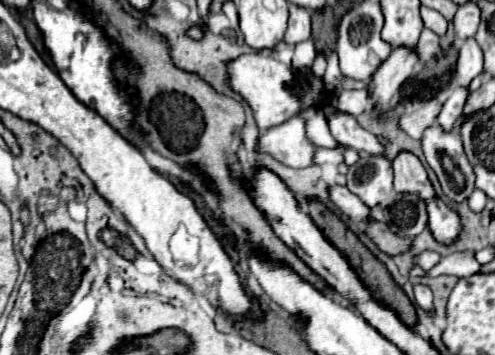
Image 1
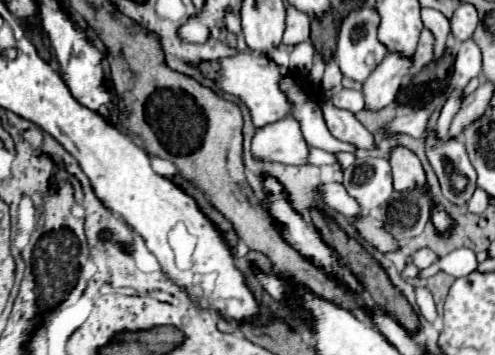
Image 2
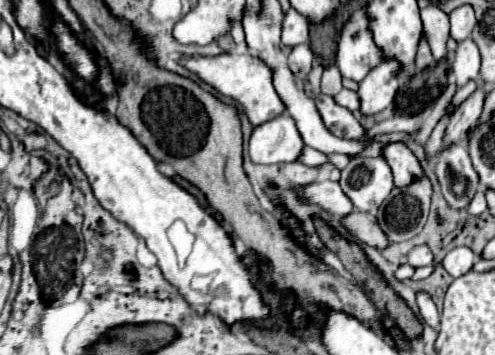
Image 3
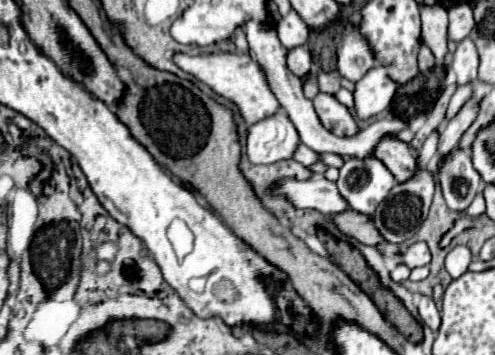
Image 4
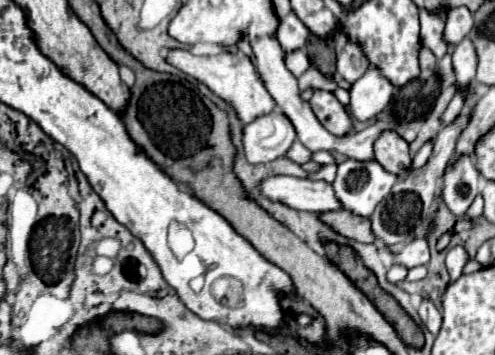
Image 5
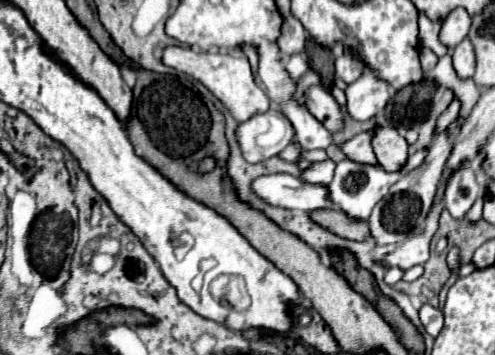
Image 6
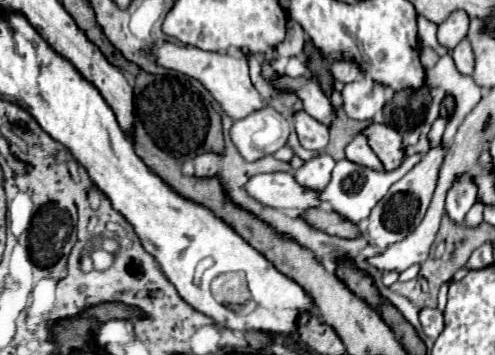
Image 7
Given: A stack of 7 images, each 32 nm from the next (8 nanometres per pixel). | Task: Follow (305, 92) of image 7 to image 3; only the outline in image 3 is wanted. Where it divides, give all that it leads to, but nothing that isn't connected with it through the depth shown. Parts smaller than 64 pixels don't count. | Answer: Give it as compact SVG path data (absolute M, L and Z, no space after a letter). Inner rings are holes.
M320 94L316 100L316 108L322 116L324 126L338 138L350 138L360 140L364 138L364 128L358 124L358 120L352 116L352 112L340 104L334 102L332 96Z

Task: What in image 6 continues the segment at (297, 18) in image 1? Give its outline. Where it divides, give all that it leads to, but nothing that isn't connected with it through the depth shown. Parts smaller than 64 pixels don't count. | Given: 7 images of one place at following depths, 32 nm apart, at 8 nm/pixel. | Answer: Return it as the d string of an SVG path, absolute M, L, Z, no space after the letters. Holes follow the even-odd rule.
M286 16L284 18L284 26L282 26L282 36L278 40L278 48L282 56L292 56L304 50L306 44L306 32L304 26L294 18L294 16Z

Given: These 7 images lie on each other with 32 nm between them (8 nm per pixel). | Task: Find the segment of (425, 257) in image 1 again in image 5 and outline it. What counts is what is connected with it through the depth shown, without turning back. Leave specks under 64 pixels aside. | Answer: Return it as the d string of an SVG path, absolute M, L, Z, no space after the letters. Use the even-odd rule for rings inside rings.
M416 238L412 242L406 242L402 250L394 252L394 264L400 264L404 268L414 268L420 264L428 264L430 260L430 250L428 250L428 240L426 238Z

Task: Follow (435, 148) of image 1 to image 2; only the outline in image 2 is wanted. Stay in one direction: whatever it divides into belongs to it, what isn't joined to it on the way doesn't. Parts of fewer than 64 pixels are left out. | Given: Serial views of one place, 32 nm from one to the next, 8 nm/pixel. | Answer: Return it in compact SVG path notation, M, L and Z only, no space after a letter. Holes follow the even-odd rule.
M434 132L426 136L426 156L440 180L442 194L456 206L466 206L476 186L476 170L470 164L460 140L436 140Z

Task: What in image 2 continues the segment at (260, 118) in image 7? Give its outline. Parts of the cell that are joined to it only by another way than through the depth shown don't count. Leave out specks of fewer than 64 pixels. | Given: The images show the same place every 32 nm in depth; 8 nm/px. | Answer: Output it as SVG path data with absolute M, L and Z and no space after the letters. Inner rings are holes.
M286 116L262 128L256 128L252 138L252 156L262 162L282 162L282 164L306 164L308 144L300 136L300 124Z

